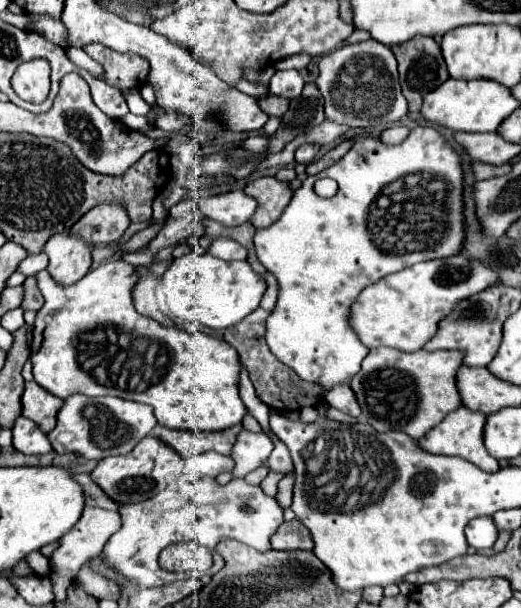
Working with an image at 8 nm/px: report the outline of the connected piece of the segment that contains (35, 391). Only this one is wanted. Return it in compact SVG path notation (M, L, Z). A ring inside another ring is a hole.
M36 381L26 383L24 395L22 395L22 415L28 419L34 419L42 427L42 431L50 433L56 427L56 415L62 405L64 405L62 399L50 395Z

